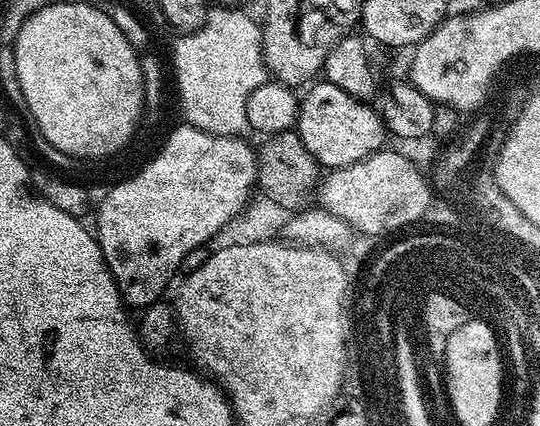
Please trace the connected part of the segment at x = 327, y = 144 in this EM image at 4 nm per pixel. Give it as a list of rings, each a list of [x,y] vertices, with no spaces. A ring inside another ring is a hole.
[[[326,80],[316,82],[308,87],[305,98],[303,94],[300,99],[295,129],[299,140],[303,140],[303,148],[315,156],[318,166],[326,171],[338,170],[368,158],[386,145],[385,123],[369,102],[361,102]]]

